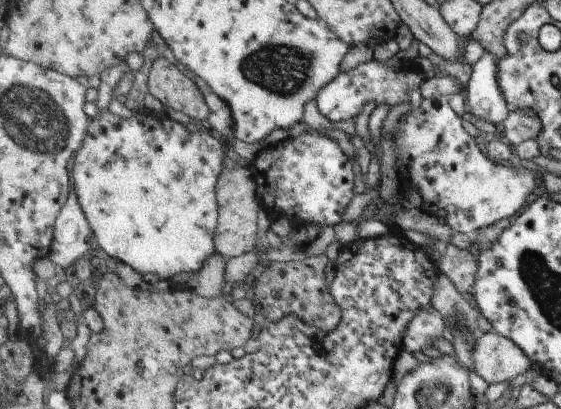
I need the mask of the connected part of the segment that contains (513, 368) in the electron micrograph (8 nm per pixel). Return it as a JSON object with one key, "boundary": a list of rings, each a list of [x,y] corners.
{"boundary":[[[496,331],[480,334],[473,349],[475,373],[488,385],[506,383],[516,375],[531,375],[532,359],[514,340]]]}

